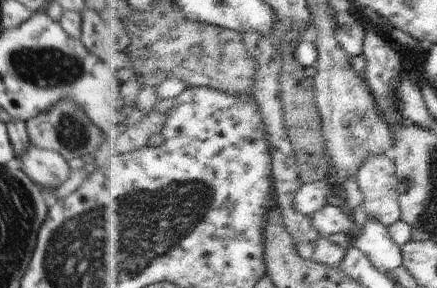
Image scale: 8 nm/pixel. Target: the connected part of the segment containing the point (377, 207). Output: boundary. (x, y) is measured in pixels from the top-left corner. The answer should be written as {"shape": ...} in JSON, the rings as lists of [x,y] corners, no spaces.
{"shape":[[[370,155],[370,159],[366,159],[362,163],[362,168],[357,176],[357,182],[365,197],[365,213],[369,217],[380,219],[382,223],[386,223],[386,227],[392,227],[398,221],[403,220],[400,194],[401,181],[398,178],[397,171],[397,162],[390,159],[388,155]]]}

